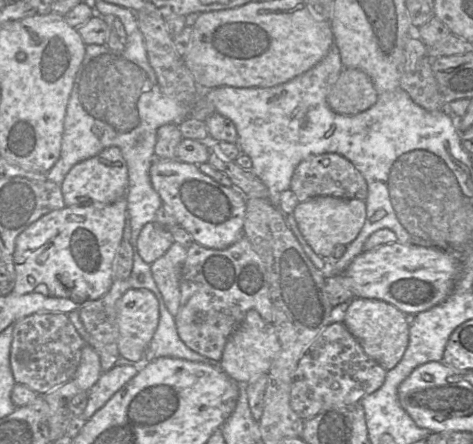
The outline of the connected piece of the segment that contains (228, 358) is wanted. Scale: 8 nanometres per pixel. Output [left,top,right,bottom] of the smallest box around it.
[218,309,280,386]

